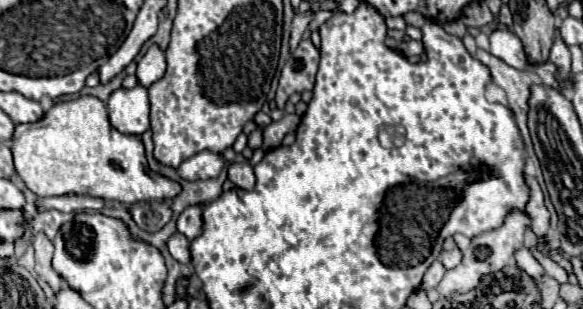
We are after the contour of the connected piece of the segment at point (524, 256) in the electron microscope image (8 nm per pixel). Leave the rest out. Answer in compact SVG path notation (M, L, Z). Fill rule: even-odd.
M519 248L519 250L515 252L515 262L517 262L529 276L541 280L543 268L541 268L541 264L535 260L535 256L533 256L527 248Z

